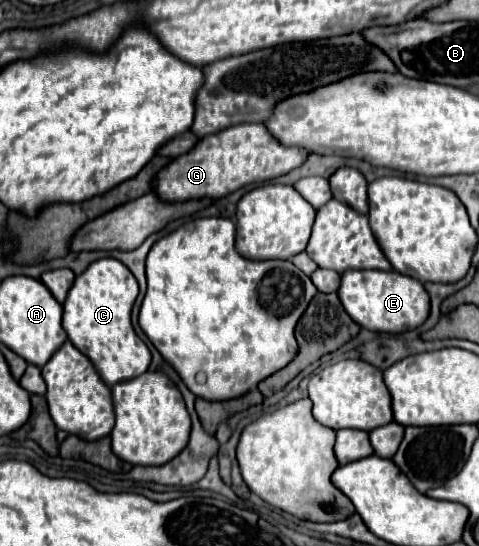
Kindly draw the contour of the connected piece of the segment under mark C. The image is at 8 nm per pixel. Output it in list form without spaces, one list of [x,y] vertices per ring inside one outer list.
[[[101,258],[79,274],[63,304],[63,328],[73,342],[97,368],[101,380],[113,386],[141,376],[151,362],[151,352],[131,326],[131,308],[139,294],[135,276],[113,258]]]

